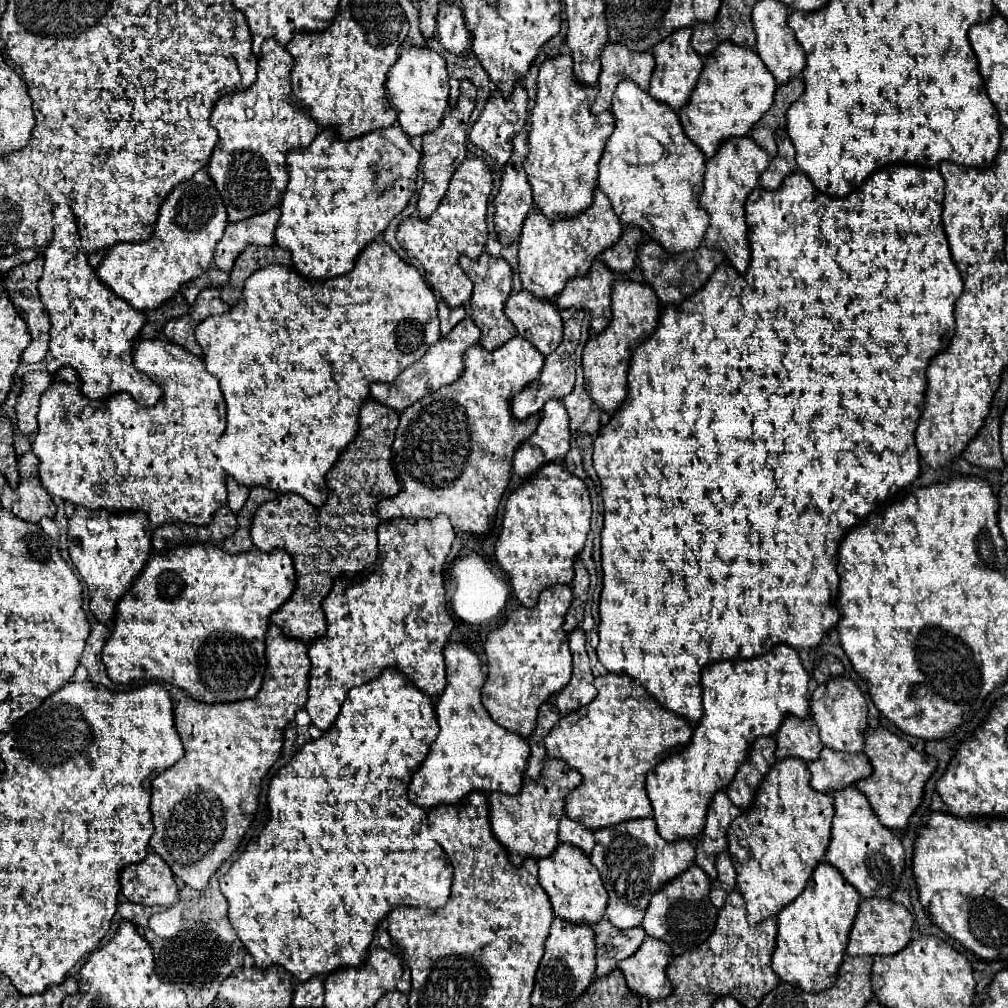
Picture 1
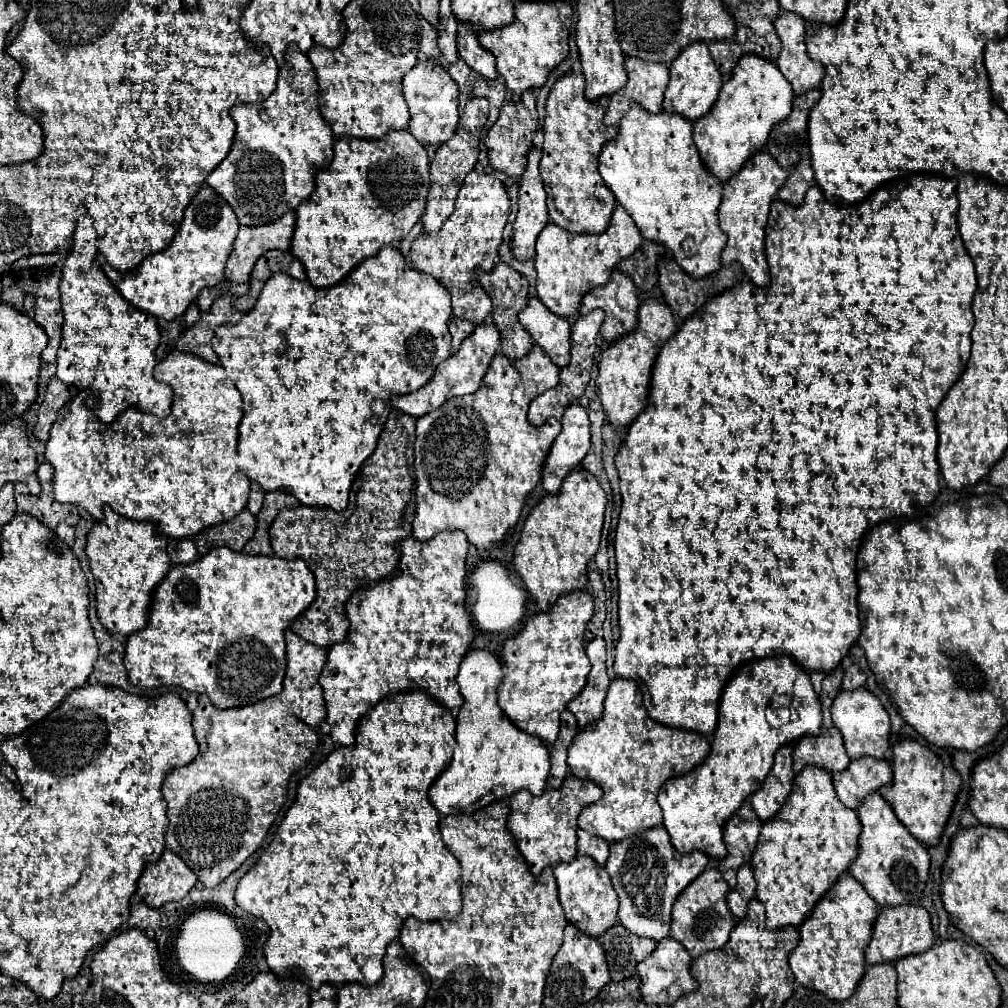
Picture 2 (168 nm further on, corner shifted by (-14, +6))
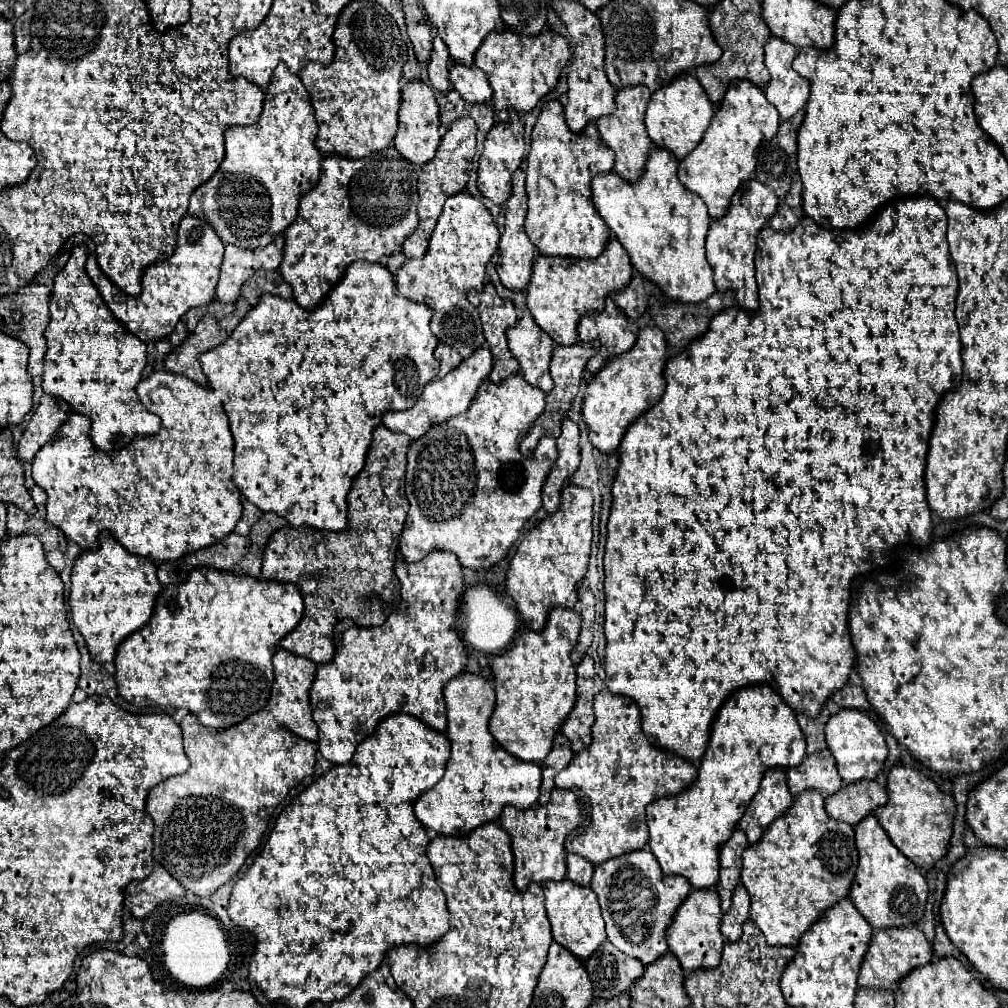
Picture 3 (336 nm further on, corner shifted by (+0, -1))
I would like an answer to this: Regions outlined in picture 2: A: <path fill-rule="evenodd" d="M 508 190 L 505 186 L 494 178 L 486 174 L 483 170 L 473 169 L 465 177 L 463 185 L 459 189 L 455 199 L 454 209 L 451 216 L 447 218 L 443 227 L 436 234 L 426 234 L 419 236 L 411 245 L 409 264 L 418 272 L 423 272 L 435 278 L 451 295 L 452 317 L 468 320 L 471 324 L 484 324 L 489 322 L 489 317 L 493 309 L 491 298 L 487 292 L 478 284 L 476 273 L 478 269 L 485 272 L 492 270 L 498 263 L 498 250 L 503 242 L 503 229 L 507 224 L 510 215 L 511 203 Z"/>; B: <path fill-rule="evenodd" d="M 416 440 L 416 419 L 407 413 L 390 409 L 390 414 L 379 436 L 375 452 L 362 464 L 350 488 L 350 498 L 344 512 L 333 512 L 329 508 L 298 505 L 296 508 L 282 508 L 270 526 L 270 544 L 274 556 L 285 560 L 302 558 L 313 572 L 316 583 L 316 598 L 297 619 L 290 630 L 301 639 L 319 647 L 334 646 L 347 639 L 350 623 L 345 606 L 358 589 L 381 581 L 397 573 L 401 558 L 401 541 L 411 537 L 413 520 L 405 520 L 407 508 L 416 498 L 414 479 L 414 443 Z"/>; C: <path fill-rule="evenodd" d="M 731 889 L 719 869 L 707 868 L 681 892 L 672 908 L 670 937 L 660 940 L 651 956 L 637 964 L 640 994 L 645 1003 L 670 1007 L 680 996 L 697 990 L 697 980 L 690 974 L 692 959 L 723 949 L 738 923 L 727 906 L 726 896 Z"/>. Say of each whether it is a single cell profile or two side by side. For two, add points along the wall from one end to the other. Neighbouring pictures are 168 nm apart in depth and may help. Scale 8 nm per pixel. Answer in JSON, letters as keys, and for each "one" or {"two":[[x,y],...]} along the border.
{"A":"one","B":"one","C":{"two":[[669,937],[676,939],[692,958]]}}

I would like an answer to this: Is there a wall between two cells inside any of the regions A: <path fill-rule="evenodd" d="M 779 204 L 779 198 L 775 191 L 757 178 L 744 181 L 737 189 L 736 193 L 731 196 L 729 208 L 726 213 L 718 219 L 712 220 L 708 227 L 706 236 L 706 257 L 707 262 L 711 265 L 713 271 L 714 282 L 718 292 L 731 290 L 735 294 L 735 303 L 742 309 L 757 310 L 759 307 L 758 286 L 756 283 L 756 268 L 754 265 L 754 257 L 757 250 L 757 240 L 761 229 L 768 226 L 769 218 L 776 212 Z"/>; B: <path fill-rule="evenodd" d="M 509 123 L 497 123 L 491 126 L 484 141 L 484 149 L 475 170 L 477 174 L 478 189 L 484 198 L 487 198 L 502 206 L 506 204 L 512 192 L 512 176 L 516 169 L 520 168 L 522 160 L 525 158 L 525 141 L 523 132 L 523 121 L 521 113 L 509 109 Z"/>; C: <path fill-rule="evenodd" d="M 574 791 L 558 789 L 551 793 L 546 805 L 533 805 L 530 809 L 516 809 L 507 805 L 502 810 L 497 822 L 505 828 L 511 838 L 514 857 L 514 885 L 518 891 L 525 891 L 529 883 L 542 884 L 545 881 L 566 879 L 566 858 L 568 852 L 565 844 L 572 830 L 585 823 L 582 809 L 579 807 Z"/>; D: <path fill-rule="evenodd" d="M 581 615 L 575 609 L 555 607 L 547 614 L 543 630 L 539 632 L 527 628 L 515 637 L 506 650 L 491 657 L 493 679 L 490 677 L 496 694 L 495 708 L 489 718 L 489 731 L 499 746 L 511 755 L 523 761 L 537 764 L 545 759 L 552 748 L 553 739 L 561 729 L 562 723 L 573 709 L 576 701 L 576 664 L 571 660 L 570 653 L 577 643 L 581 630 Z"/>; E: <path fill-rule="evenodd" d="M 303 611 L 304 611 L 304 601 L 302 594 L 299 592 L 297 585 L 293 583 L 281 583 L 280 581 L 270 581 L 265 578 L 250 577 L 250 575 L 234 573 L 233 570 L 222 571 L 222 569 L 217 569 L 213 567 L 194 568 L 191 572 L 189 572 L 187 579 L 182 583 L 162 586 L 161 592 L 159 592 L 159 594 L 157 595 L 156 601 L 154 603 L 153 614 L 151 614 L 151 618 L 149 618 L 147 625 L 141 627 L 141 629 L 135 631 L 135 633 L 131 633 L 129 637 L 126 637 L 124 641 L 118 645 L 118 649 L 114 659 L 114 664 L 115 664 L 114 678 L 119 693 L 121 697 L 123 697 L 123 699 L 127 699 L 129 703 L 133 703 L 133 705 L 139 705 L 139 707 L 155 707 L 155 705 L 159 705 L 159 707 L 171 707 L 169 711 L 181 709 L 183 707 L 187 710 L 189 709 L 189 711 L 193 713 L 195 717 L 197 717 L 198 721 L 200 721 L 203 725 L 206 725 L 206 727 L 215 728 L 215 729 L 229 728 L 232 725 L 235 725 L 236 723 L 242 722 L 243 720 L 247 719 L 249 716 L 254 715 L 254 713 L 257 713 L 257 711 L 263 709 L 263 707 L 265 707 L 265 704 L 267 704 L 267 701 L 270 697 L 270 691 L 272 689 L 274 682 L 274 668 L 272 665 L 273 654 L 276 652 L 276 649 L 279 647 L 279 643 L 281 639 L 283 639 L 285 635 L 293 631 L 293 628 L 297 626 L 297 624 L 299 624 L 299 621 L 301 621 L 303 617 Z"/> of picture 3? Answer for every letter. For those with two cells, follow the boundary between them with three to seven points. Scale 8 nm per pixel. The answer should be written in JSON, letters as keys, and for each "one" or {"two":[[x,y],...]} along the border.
{"A":"one","B":"one","C":"one","D":"one","E":"one"}

